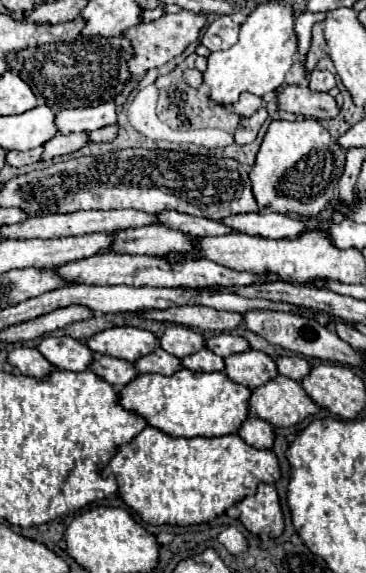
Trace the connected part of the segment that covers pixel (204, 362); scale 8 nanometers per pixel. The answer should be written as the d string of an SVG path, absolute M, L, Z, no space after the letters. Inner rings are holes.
M201 349L199 353L183 357L183 367L191 369L191 371L223 371L225 359L211 353L209 349Z

